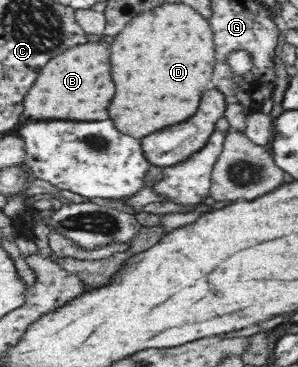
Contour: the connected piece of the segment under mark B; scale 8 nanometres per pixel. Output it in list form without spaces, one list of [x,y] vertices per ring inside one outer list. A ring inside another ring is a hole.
[[[104,41],[75,45],[62,54],[53,57],[38,73],[34,85],[28,90],[22,101],[22,116],[26,122],[52,121],[104,121],[108,119],[108,105],[114,97],[114,83],[110,79],[109,43]]]

